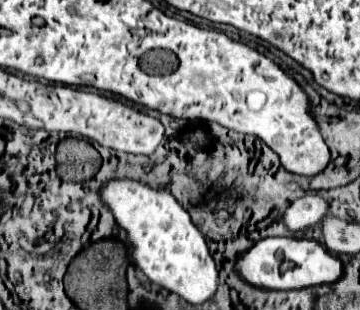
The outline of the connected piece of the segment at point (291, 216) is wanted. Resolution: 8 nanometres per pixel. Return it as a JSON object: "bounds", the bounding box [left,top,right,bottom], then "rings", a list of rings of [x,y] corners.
{"bounds":[283,194,327,232],"rings":[[[307,194],[307,196],[295,200],[287,208],[287,212],[283,214],[283,220],[289,230],[297,232],[297,230],[317,224],[325,216],[325,210],[327,210],[327,202],[321,196]]]}

